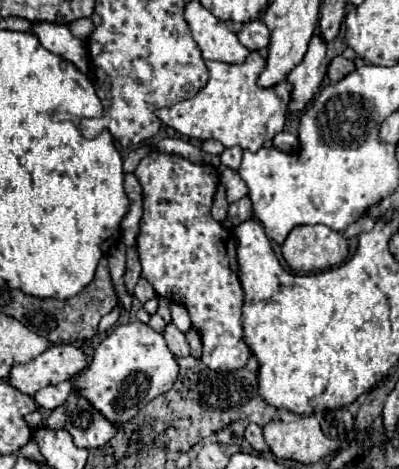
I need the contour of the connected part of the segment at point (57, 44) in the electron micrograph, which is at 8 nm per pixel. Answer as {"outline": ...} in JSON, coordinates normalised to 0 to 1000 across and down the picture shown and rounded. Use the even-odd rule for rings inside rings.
{"outline":[[[85,49],[80,66],[95,75],[100,92],[120,109],[180,130],[201,151],[211,151],[221,160],[221,113],[216,113],[216,100],[211,100],[211,92],[201,83],[190,83],[175,70],[175,62],[165,53]]]}

